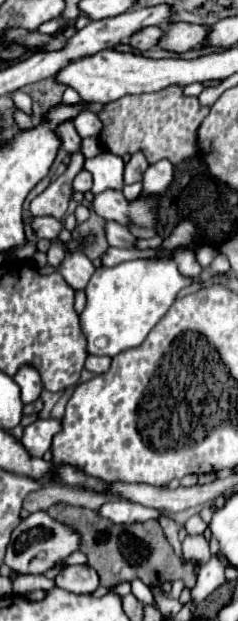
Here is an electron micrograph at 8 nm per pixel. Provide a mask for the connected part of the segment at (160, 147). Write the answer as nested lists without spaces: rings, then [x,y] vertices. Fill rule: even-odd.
[[[167,87],[155,93],[125,95],[99,109],[103,131],[99,133],[101,145],[123,157],[123,151],[133,155],[141,151],[149,165],[169,159],[173,165],[195,157],[197,151],[197,127],[201,119],[209,115],[209,107],[201,107],[197,97],[183,95],[181,87]]]

